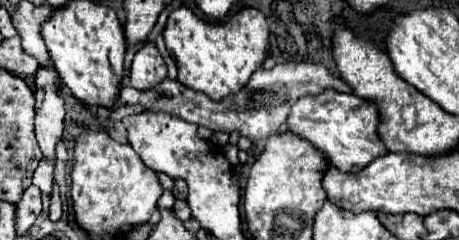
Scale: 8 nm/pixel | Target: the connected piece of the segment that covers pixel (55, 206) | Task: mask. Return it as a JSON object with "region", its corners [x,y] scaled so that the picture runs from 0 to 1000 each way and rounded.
{"region":[[[118,758],[107,863],[107,913],[115,925],[122,925],[133,913],[135,896],[137,896],[137,867],[135,867],[135,838],[129,813],[129,779]]]}

